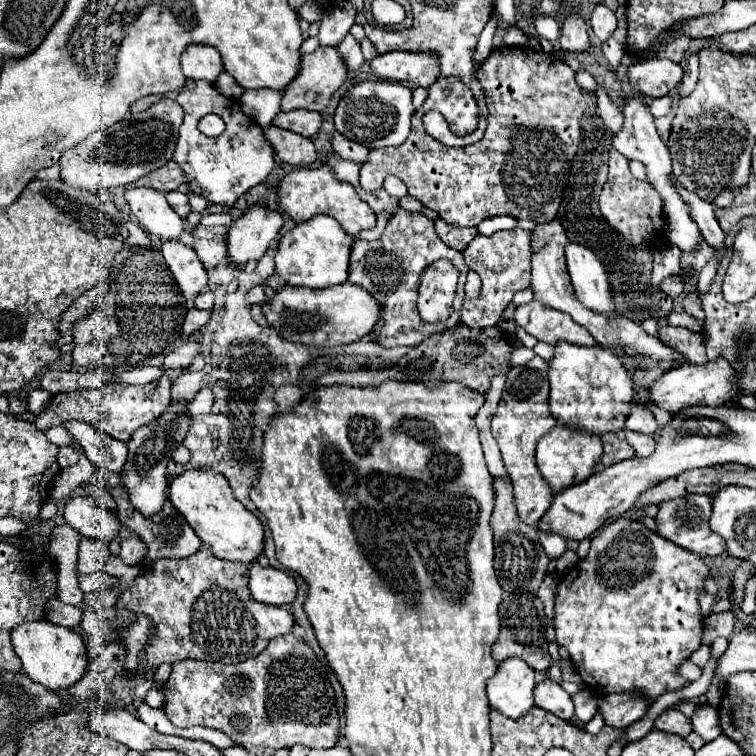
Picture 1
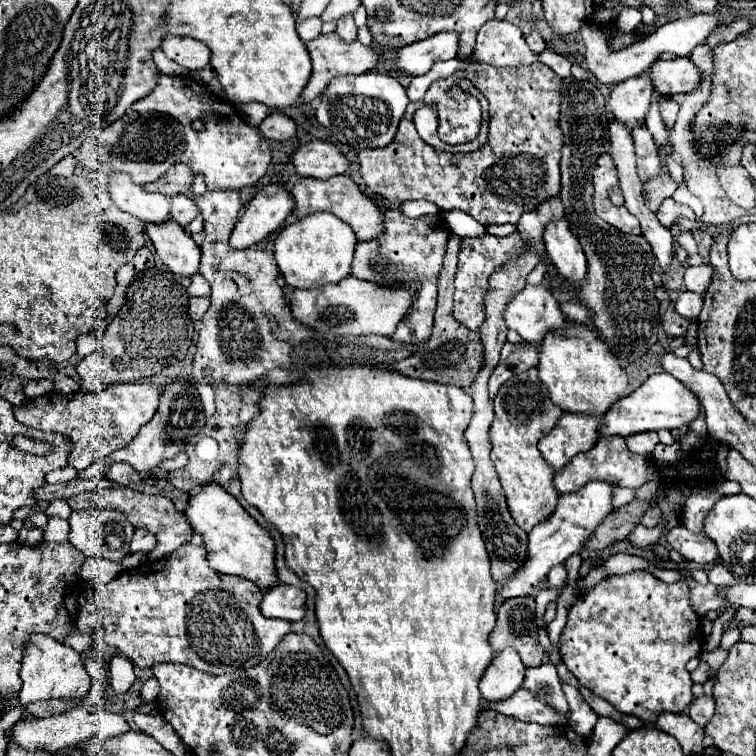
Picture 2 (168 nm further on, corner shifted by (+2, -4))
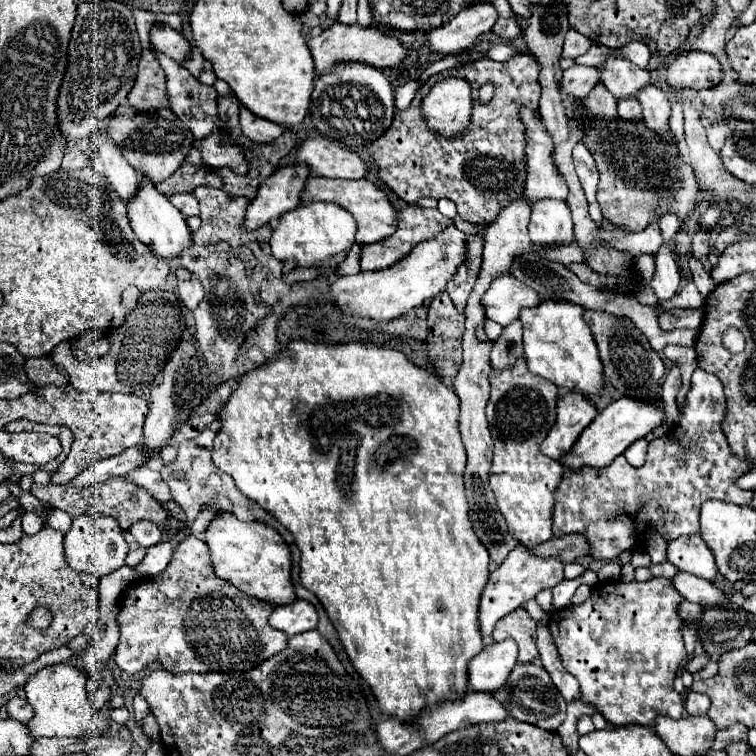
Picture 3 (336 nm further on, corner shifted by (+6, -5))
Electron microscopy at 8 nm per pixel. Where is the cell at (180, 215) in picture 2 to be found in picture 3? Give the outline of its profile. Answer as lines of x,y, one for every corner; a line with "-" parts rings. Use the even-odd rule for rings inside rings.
176,193
176,195
170,195
170,201
172,205
184,215
184,217
190,217
190,215
198,215
198,199
192,195
192,193

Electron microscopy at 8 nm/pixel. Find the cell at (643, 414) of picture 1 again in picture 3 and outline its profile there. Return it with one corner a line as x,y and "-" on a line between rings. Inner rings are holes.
638,439
638,441
634,441
634,443
624,451
624,457
628,459
630,465
642,467
644,461
646,461
646,449
648,449
648,443
646,443
644,439

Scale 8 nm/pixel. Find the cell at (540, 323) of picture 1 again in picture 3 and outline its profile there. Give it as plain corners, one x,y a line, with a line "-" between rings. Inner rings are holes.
500,275
498,279
494,279
494,283
490,283
486,295
482,295
486,317
500,323
502,327
518,319
522,309
536,307
538,303
538,293
512,275

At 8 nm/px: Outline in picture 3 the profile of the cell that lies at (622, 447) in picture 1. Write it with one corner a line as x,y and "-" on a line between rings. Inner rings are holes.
698,367
692,375
686,403
680,409
678,425
664,437
650,441
644,467
632,467
626,457
620,455
612,465
598,471
590,467
578,473
564,471
554,493
554,535
584,535
594,559
612,561
622,551
636,551
646,539
646,527
666,541
698,533
698,513
708,499
752,505
750,499
754,491
736,485
736,479
752,469
752,463
732,453
722,431
724,413
726,399
720,379

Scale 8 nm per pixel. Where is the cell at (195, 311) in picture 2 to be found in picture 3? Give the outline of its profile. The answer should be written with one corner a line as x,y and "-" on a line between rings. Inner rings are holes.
190,279
190,281
178,281
178,295
184,301
184,305
190,311
194,311
198,307
198,303
202,301
204,291
202,291
202,285
196,279

